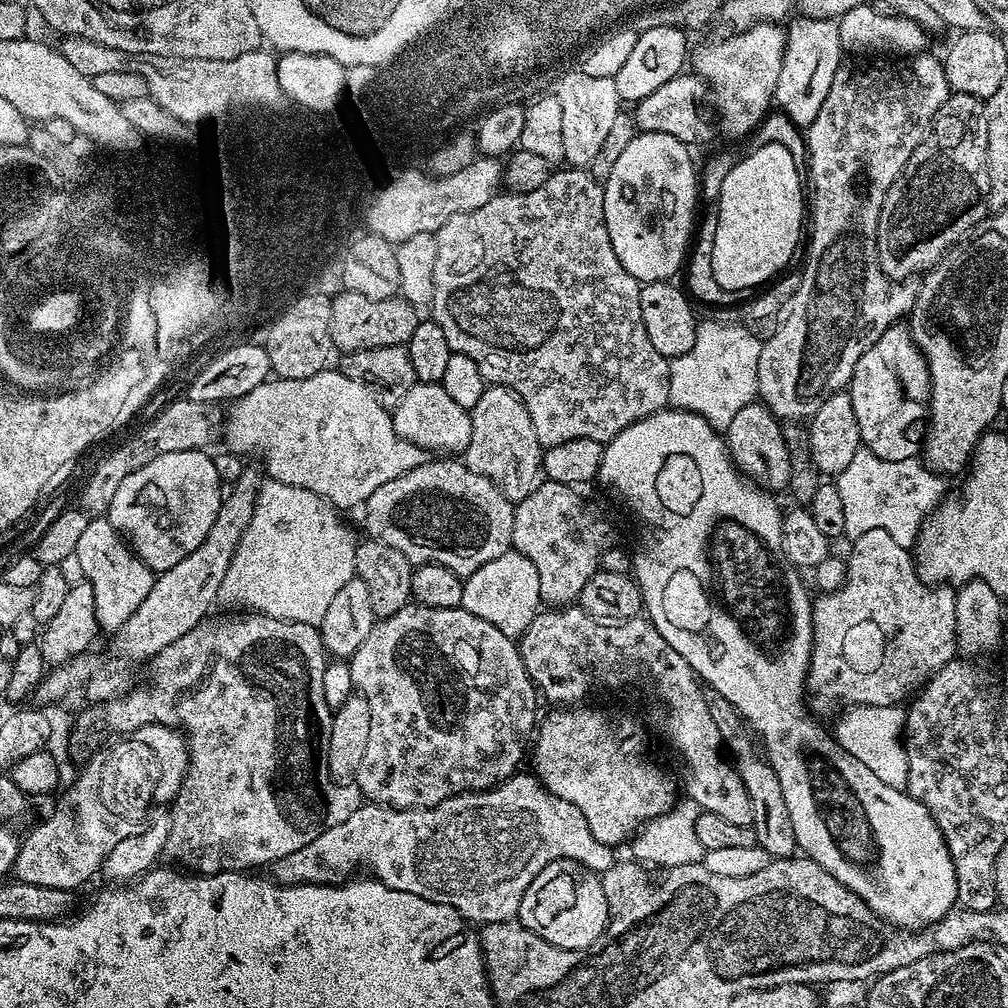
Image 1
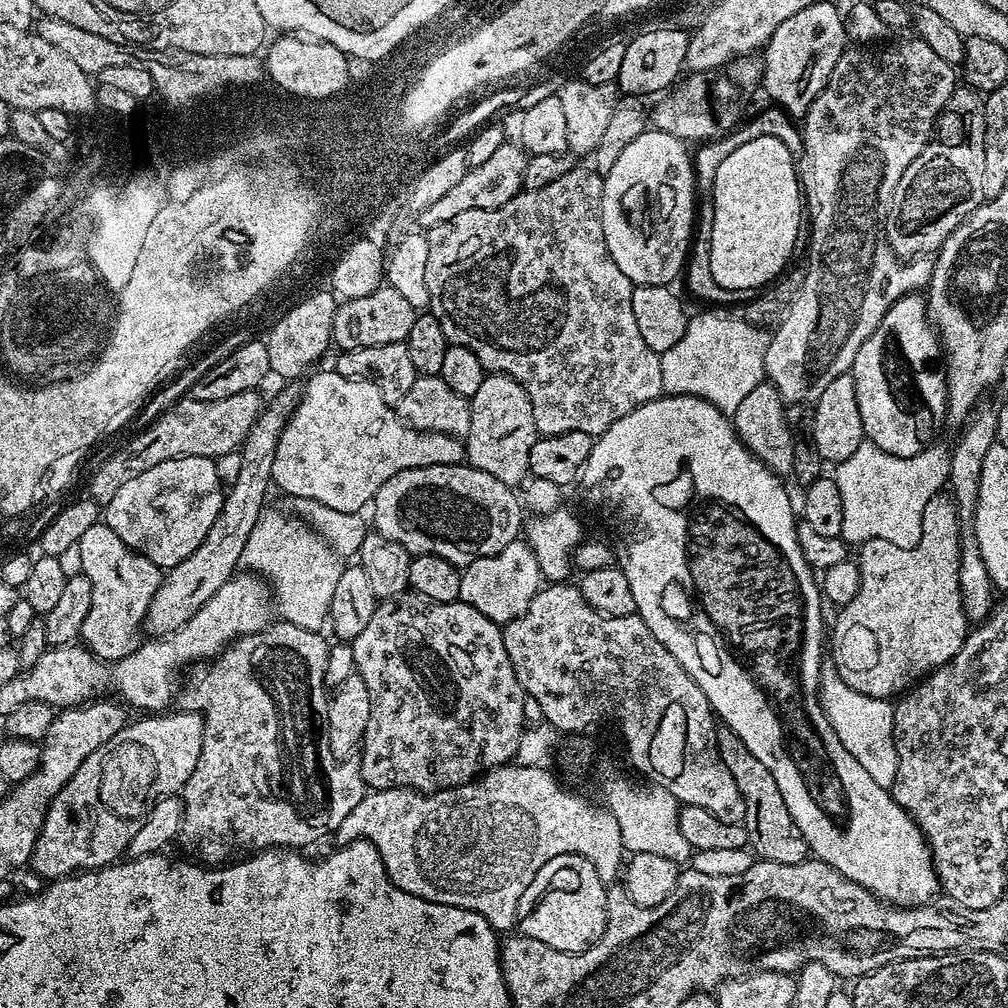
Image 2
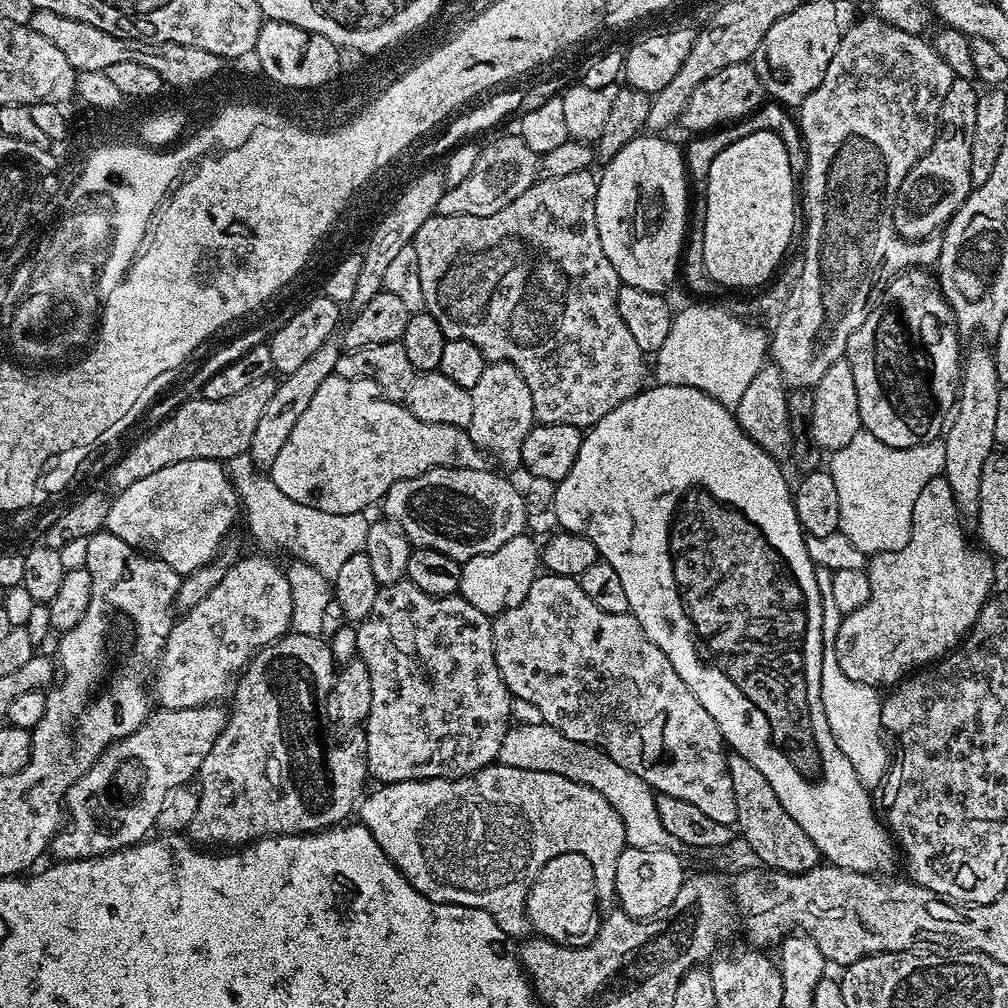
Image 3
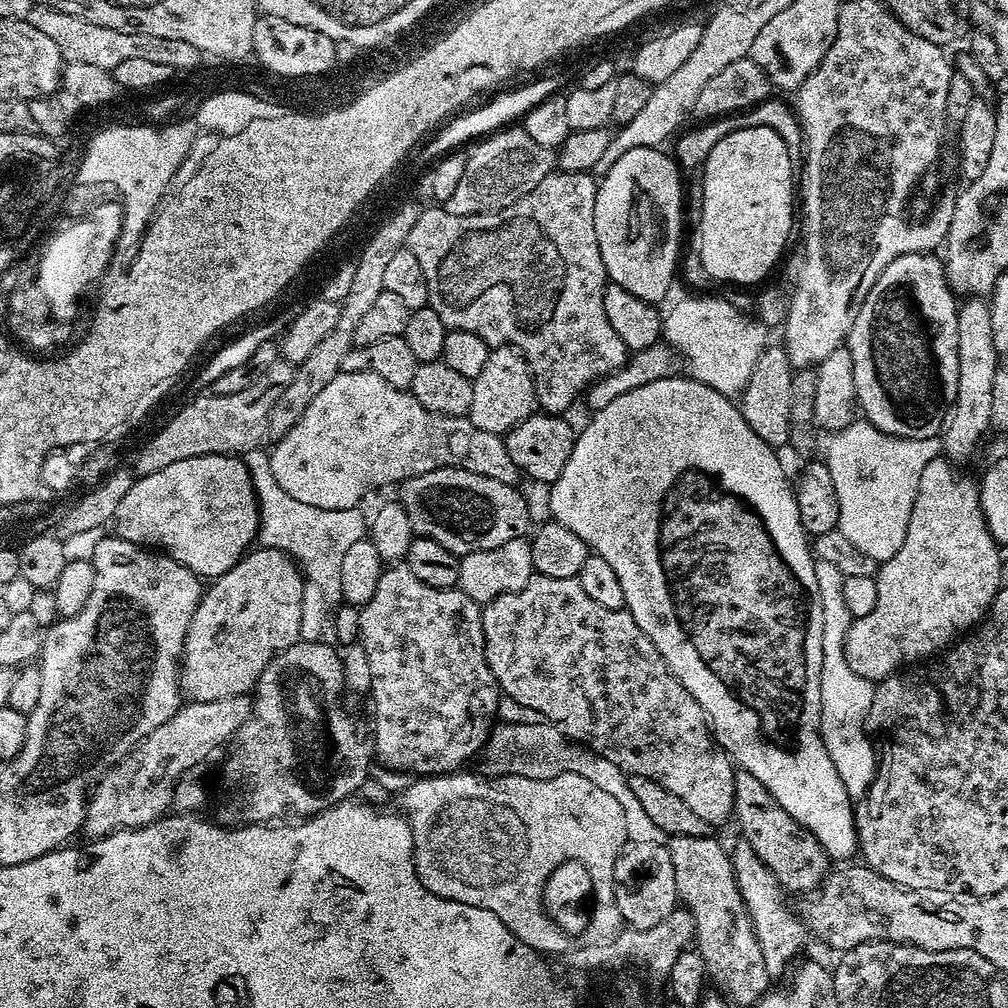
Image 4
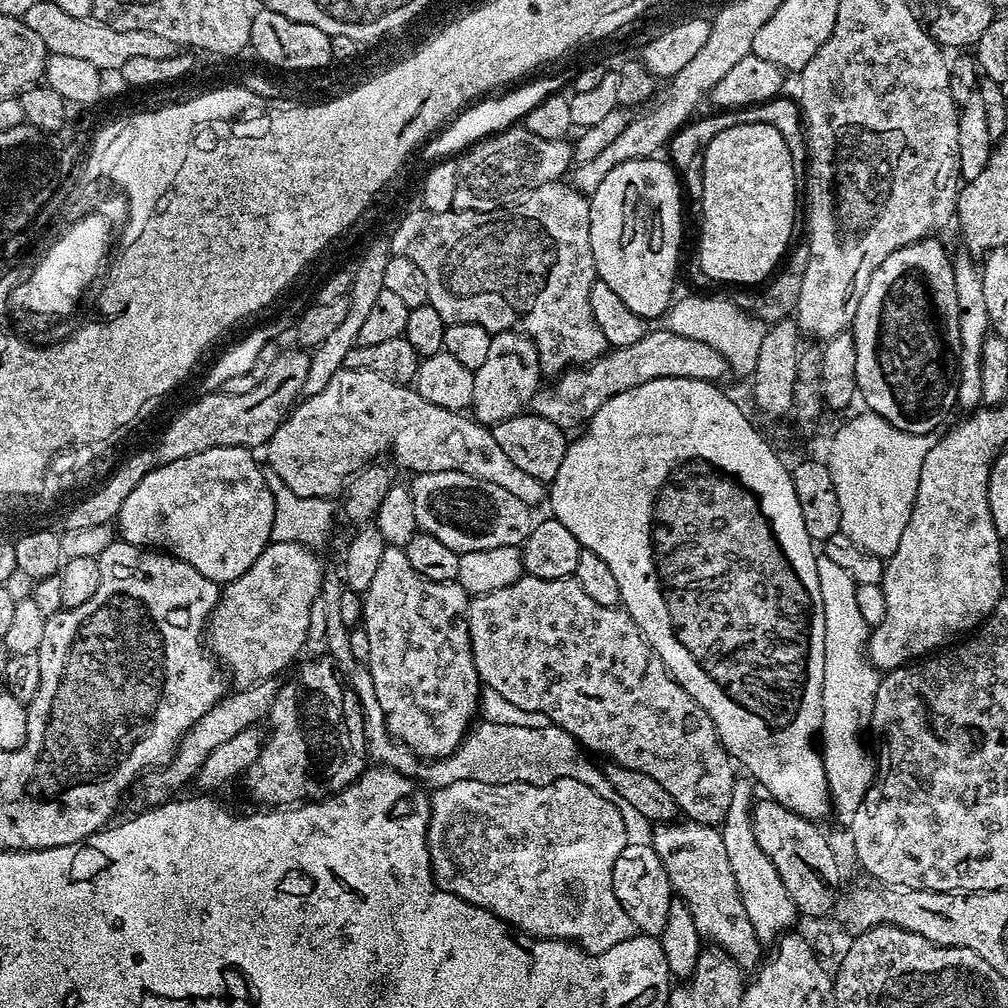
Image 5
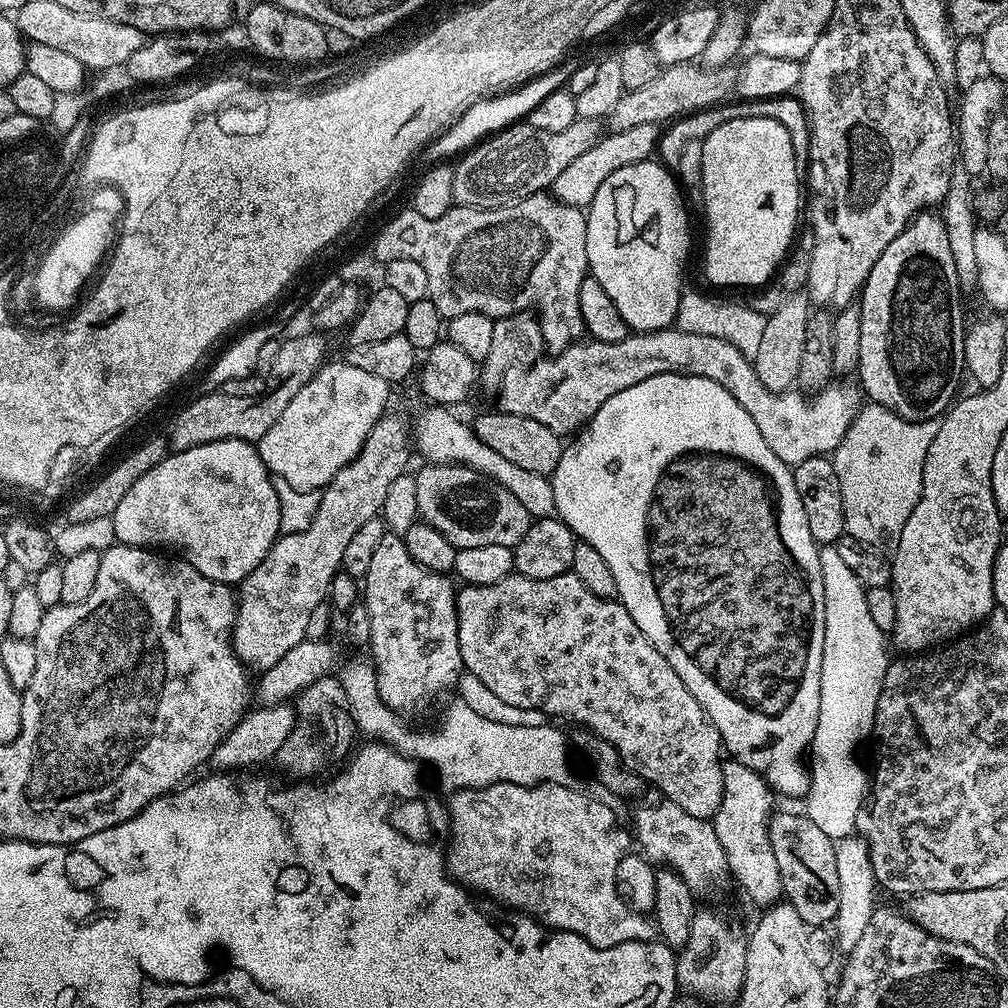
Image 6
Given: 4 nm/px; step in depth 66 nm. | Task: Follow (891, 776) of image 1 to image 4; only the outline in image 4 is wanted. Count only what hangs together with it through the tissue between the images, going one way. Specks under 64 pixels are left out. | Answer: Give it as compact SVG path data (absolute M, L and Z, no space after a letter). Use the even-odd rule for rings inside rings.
M825 602L822 606L822 698L820 699L820 733L842 786L846 786L848 795L862 798L868 793L868 787L876 777L878 752L868 741L866 731L870 702L874 698L873 681L862 678L850 670L850 662L844 657L846 634L850 630L853 617L841 602Z

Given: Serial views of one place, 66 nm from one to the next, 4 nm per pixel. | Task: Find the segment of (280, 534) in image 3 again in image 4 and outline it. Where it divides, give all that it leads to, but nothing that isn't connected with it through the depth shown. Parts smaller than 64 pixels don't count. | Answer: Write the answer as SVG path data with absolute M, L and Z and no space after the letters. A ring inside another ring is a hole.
M251 448L242 454L244 466L255 492L258 527L257 543L264 548L277 549L296 561L309 585L315 587L315 593L327 607L335 607L343 601L341 594L341 576L343 555L350 547L365 539L368 532L368 520L359 507L346 510L321 510L309 506L298 499L290 498L276 483L269 453L265 449Z

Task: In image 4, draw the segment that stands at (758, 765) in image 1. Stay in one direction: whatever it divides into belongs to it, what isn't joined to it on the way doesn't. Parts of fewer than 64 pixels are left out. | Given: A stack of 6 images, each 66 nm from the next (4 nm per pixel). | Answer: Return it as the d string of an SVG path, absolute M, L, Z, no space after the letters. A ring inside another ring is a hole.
M743 770L736 772L734 778L734 824L740 827L739 835L750 842L754 854L766 862L766 866L778 878L785 893L812 892L815 893L820 885L830 875L830 857L826 850L801 824L794 822L782 806L778 806L778 798L754 778L754 774Z

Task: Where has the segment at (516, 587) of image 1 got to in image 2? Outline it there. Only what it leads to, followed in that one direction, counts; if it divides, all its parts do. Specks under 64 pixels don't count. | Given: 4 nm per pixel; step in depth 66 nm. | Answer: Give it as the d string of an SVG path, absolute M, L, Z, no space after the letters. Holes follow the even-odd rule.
M520 538L510 542L510 546L502 546L498 554L463 565L460 573L460 599L501 626L522 615L541 587L538 558L534 558L534 550Z

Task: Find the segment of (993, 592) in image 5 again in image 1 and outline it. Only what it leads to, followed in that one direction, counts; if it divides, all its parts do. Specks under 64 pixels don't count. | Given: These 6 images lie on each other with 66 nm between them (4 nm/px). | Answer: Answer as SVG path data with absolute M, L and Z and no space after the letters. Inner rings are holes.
M866 530L866 534L855 537L851 543L852 553L846 556L847 568L844 584L840 588L834 589L833 592L817 595L812 602L812 663L808 665L806 692L810 697L811 711L816 714L832 711L835 713L841 706L858 704L869 704L870 706L903 705L909 697L919 693L929 678L938 670L942 670L942 666L950 663L958 652L956 646L956 592L948 586L925 584L916 572L913 553L907 548L898 546L898 542L894 542L894 538L890 538L890 534L886 534L886 530Z

